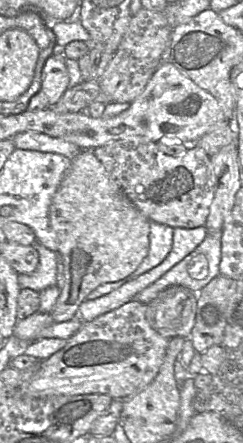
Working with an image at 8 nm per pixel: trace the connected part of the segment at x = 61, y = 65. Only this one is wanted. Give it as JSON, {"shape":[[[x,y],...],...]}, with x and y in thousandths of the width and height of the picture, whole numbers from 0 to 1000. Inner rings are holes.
{"shape":[[[230,117],[185,140],[173,158],[173,192],[165,205],[189,217],[202,242],[239,230],[284,199],[284,165],[255,117]]]}

